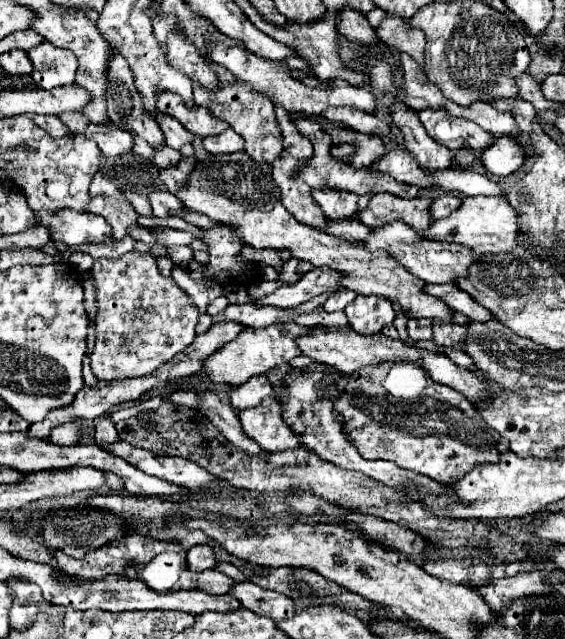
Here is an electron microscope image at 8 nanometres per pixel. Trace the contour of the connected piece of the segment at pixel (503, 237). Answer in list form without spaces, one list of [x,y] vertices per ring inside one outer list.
[[[471,196],[463,198],[461,206],[447,218],[435,220],[433,226],[425,232],[417,232],[419,238],[431,238],[441,242],[457,242],[467,246],[475,256],[483,254],[497,254],[517,248],[517,236],[519,236],[519,216],[511,208],[511,204],[503,198],[489,198],[489,196]]]

